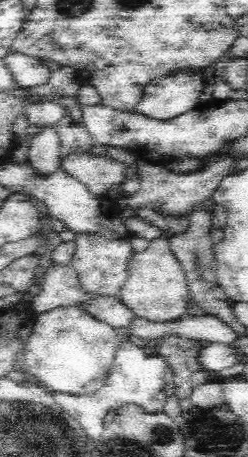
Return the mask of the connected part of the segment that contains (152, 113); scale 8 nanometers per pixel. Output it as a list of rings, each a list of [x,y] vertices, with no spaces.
[[[182,73],[157,78],[144,85],[143,95],[132,111],[153,120],[170,120],[200,106],[199,95],[204,87],[201,74]]]

